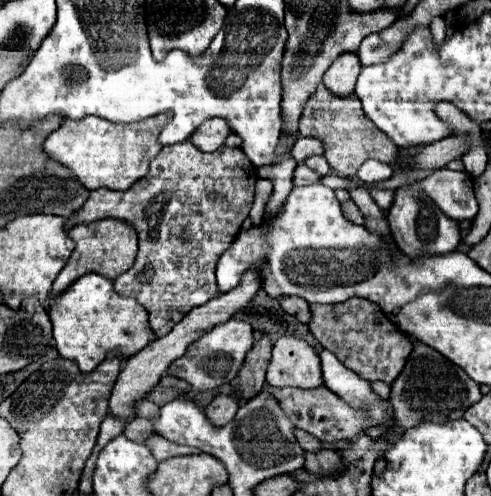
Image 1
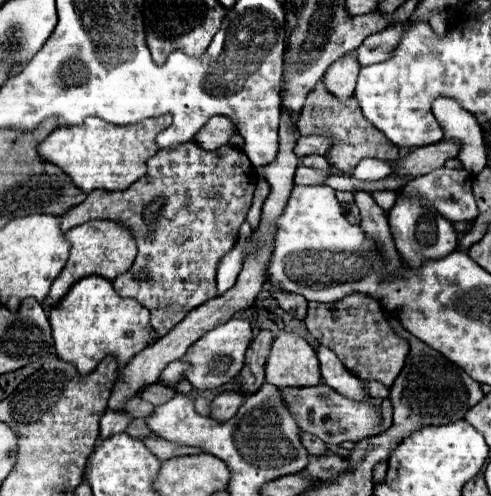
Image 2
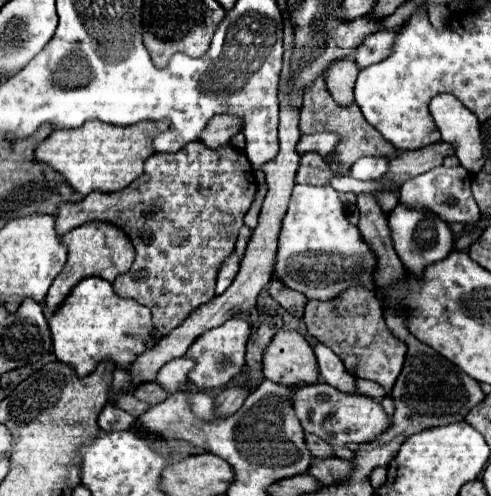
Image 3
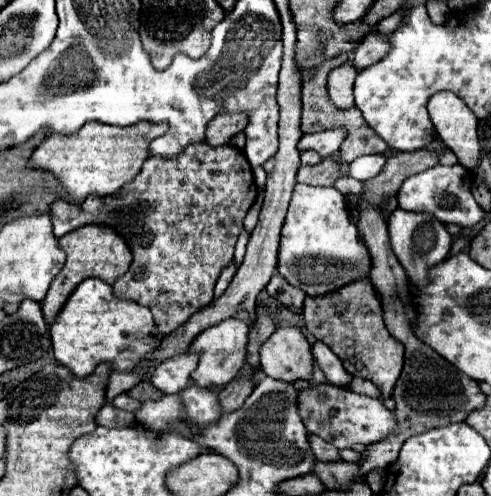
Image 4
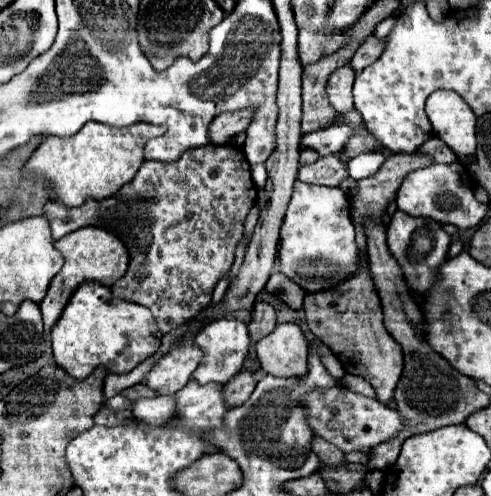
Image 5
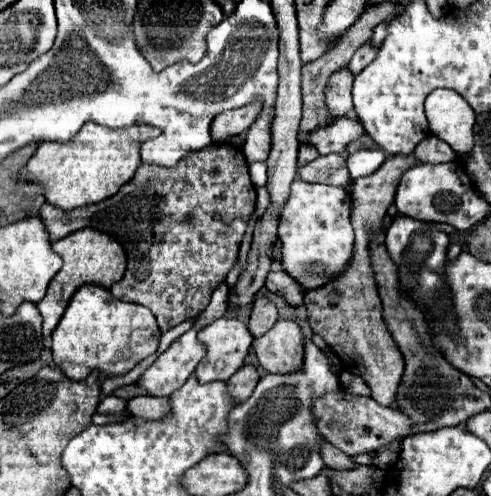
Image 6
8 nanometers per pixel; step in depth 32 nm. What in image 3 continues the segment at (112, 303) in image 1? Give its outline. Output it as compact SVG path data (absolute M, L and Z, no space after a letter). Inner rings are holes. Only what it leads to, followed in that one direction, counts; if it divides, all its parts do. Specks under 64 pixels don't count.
M96 276L80 280L48 322L56 346L56 358L70 364L78 376L88 376L98 362L106 358L126 370L140 352L152 348L152 344L160 340L160 334L152 328L150 310L136 300L116 296L112 284Z

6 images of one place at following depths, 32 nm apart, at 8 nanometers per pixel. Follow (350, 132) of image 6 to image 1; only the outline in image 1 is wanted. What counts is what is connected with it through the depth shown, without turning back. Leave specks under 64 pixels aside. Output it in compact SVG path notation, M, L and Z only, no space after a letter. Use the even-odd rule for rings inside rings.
M298 137L291 149L291 155L298 162L302 164L306 158L310 156L316 156L316 154L322 154L322 142L312 137Z

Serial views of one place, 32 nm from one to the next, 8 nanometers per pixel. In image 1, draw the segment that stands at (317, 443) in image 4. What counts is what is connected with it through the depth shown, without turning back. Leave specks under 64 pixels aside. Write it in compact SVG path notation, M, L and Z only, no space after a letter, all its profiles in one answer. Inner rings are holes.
M294 428L294 436L296 436L298 444L300 444L304 450L308 450L308 452L316 452L316 450L322 448L320 440L316 440L316 436L308 436L308 432L304 432L304 430Z

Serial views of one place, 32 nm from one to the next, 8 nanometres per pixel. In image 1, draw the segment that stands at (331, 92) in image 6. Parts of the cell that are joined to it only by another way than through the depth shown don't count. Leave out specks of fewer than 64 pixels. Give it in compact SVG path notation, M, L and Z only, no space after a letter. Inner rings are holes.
M344 52L334 60L334 64L324 74L324 86L336 96L348 96L354 92L356 78L360 74L360 60L356 52Z

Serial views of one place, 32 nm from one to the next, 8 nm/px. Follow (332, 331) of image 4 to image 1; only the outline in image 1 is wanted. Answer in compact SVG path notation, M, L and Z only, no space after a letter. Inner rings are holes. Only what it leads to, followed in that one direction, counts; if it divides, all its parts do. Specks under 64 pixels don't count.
M350 298L342 304L332 304L332 306L320 306L312 304L312 320L310 320L310 332L314 338L330 350L338 360L358 376L374 382L382 380L392 384L396 376L402 372L410 352L412 352L412 342L408 336L404 336L398 326L394 326L382 312L380 308L364 298Z

